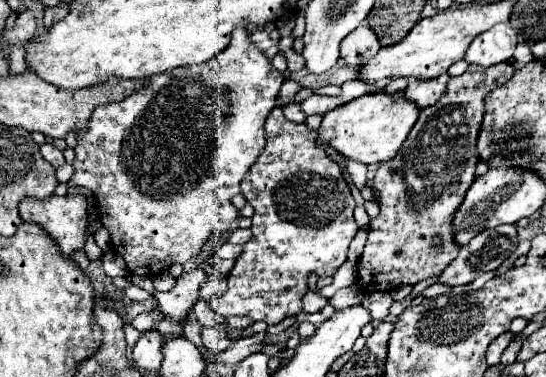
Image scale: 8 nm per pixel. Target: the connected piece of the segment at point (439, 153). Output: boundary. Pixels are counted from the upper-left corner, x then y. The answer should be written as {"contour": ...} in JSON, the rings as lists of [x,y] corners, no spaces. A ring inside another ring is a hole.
{"contour":[[[497,63],[489,69],[483,69],[479,65],[469,65],[463,75],[449,79],[449,85],[441,101],[437,101],[437,105],[423,109],[419,113],[417,123],[413,125],[409,137],[405,139],[405,145],[401,145],[397,155],[391,161],[379,165],[373,179],[373,187],[379,193],[381,213],[369,225],[369,239],[357,263],[359,269],[357,283],[361,287],[379,287],[379,289],[361,289],[363,293],[391,291],[397,285],[415,285],[427,277],[441,275],[445,271],[445,265],[449,265],[457,257],[459,247],[453,241],[451,219],[457,207],[463,203],[467,189],[475,181],[475,165],[479,161],[479,155],[475,151],[475,141],[483,121],[483,109],[485,109],[483,99],[489,91],[509,81],[513,73],[515,69],[511,63]]]}

